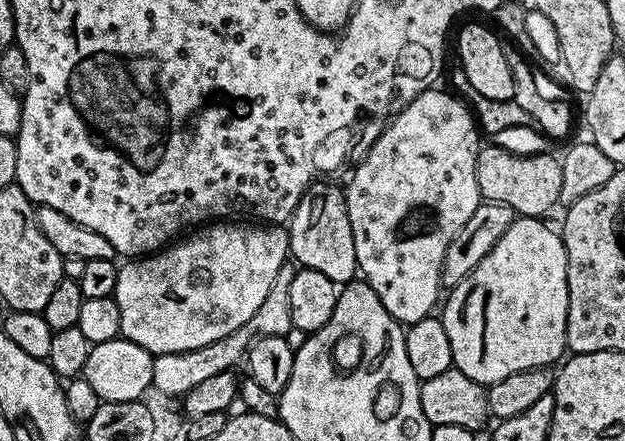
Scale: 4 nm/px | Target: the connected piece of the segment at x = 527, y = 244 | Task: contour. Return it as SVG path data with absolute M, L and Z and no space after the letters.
M534 216L513 220L494 250L443 301L442 319L450 338L453 365L466 378L474 378L474 382L485 386L497 384L502 378L510 378L510 374L518 374L518 370L555 365L565 355L566 246L563 235L544 223Z

